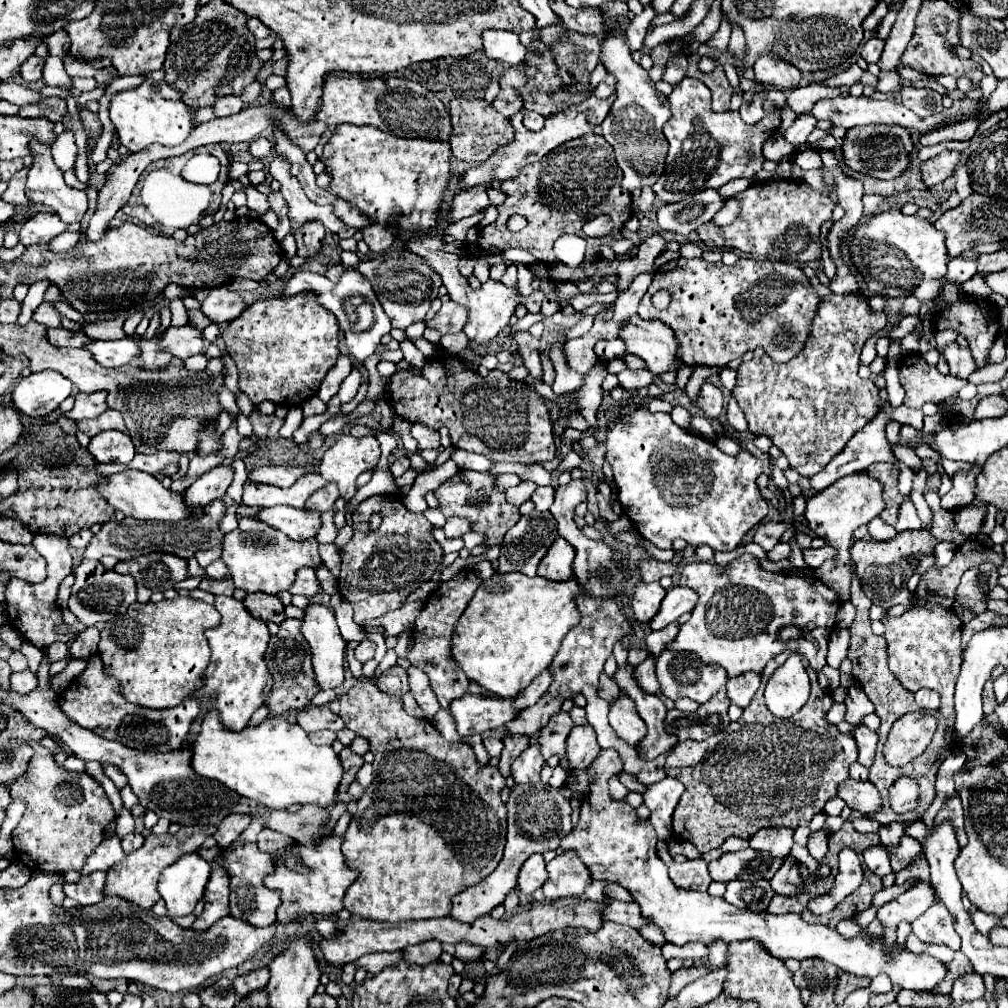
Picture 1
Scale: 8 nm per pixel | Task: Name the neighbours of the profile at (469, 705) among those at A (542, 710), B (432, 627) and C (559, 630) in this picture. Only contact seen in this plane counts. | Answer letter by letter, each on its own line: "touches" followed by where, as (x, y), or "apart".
A: touches (509, 720)
B: touches (456, 698)
C: touches (504, 698)

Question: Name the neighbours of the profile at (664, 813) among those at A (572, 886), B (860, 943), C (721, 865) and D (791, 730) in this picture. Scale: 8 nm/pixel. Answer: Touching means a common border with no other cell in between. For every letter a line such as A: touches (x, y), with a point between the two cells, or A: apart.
A: apart
B: touches (653, 828)
C: apart
D: touches (677, 802)

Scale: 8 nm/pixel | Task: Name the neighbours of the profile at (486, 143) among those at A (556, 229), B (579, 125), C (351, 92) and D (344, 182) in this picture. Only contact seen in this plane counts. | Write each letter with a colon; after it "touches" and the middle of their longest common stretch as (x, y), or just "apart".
A: apart
B: touches (499, 147)
C: touches (450, 122)
D: touches (450, 149)

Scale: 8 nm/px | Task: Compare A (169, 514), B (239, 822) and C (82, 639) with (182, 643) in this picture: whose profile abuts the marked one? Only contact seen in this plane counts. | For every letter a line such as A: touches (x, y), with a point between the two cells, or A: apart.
A: apart
B: apart
C: touches (98, 642)

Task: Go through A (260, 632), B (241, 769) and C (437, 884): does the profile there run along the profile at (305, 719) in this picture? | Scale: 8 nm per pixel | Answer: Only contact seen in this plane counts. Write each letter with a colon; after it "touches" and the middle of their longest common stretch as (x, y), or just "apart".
A: apart
B: touches (302, 728)
C: touches (342, 720)

